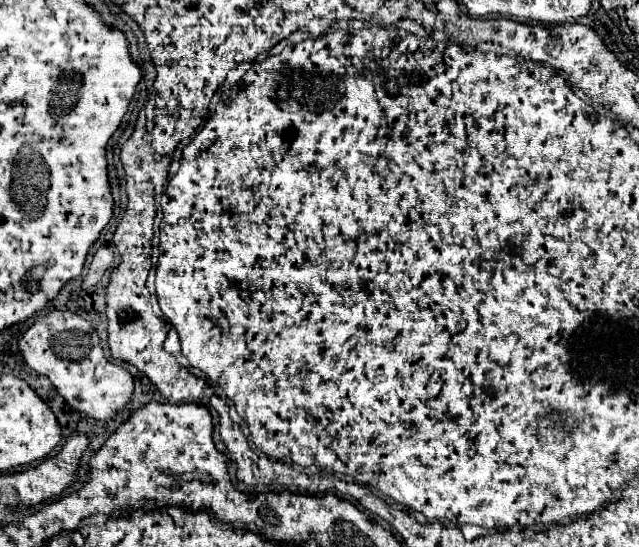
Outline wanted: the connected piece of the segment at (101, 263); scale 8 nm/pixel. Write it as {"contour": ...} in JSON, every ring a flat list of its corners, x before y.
{"contour":[[106,246,98,248,96,254,94,254,94,258,92,258,92,264,88,268,88,274,86,274,84,282,82,282,82,288,88,290,90,286,96,286,102,280,104,272,112,266,112,260,114,260,114,254,112,254,110,248,106,248]]}

